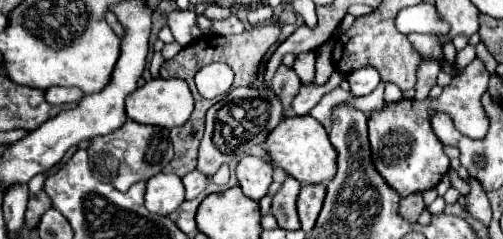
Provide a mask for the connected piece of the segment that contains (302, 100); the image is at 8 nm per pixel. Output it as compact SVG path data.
M336 74L336 76L330 76L330 80L324 84L324 86L308 86L308 84L302 84L302 88L300 88L300 92L298 92L298 96L294 98L294 114L298 114L298 116L306 116L318 102L320 102L320 98L324 96L324 94L328 94L330 90L334 90L340 82L342 82L342 74Z

